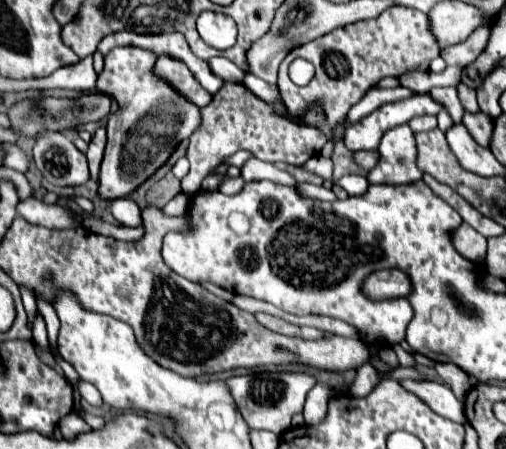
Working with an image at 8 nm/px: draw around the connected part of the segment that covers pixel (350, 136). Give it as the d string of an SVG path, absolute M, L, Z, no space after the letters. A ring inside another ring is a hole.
M429 93L413 95L395 103L385 103L381 105L381 109L375 109L369 117L347 129L345 145L351 151L377 149L385 131L407 123L415 115L437 115L439 111L441 105L435 103Z

